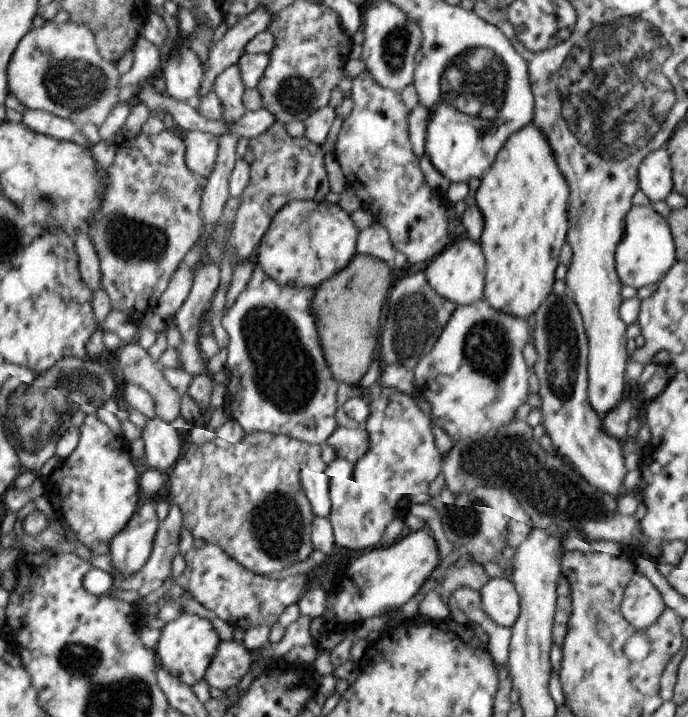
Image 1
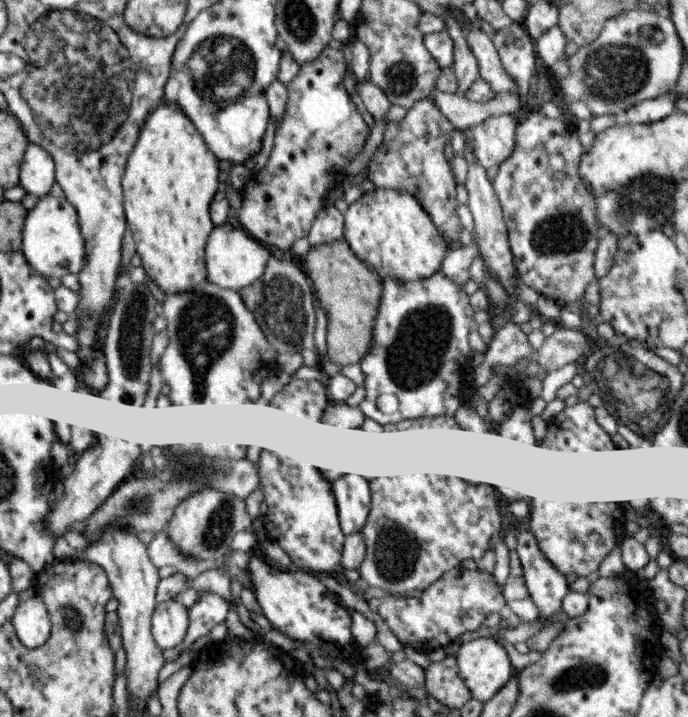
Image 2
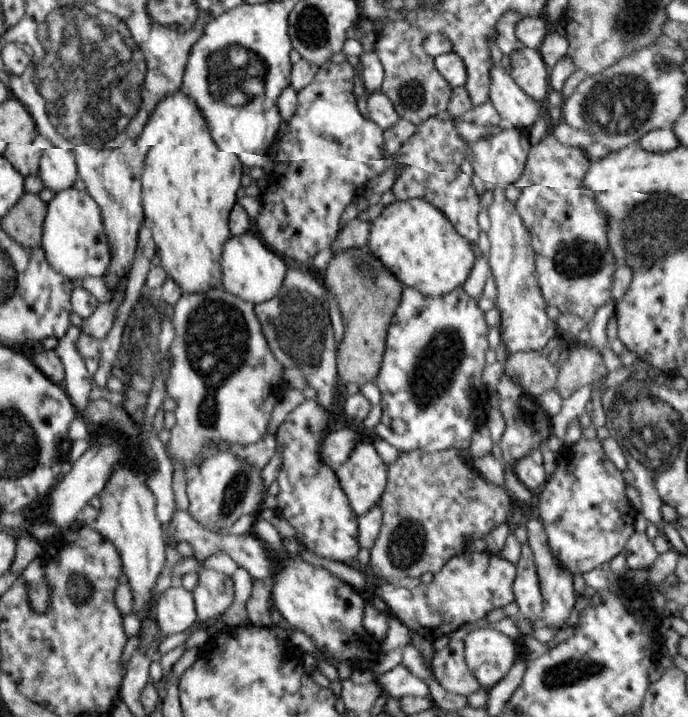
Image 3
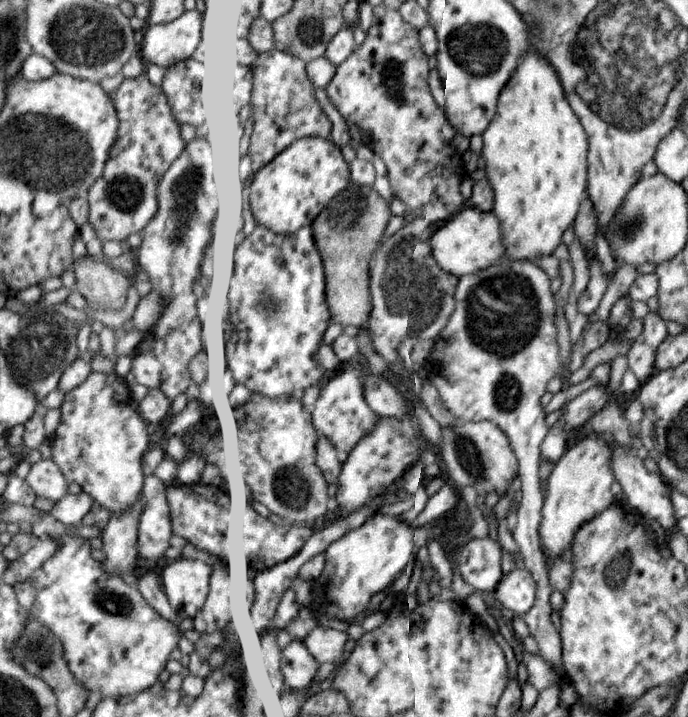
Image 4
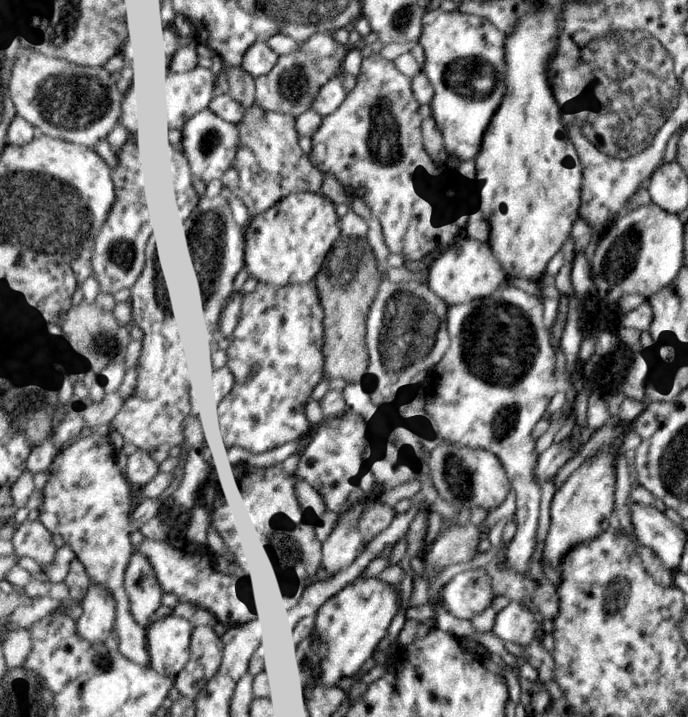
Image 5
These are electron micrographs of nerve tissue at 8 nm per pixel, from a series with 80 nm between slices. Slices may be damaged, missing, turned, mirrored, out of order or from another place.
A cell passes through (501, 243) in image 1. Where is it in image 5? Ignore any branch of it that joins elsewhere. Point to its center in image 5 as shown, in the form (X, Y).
(528, 177)

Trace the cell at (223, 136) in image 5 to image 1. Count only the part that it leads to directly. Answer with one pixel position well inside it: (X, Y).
(200, 149)

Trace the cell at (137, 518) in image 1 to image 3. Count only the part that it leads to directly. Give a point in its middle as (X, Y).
(557, 586)

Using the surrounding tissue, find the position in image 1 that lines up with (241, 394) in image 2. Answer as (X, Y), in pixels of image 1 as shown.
(459, 415)

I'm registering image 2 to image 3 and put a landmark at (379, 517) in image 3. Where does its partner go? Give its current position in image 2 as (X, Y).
(365, 533)

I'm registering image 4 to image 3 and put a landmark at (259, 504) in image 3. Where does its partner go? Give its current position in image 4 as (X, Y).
(442, 476)

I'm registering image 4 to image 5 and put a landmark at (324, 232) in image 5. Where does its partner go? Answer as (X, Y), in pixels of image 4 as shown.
(329, 179)

